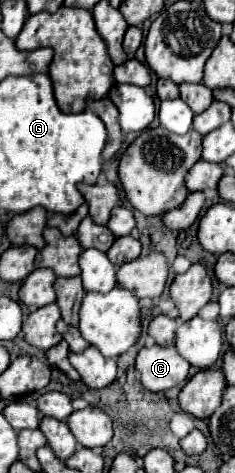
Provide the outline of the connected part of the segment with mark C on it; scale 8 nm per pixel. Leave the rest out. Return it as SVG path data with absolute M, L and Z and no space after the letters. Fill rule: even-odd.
M150 345L142 347L136 357L140 381L148 391L166 391L188 379L190 363L178 355L174 347Z

